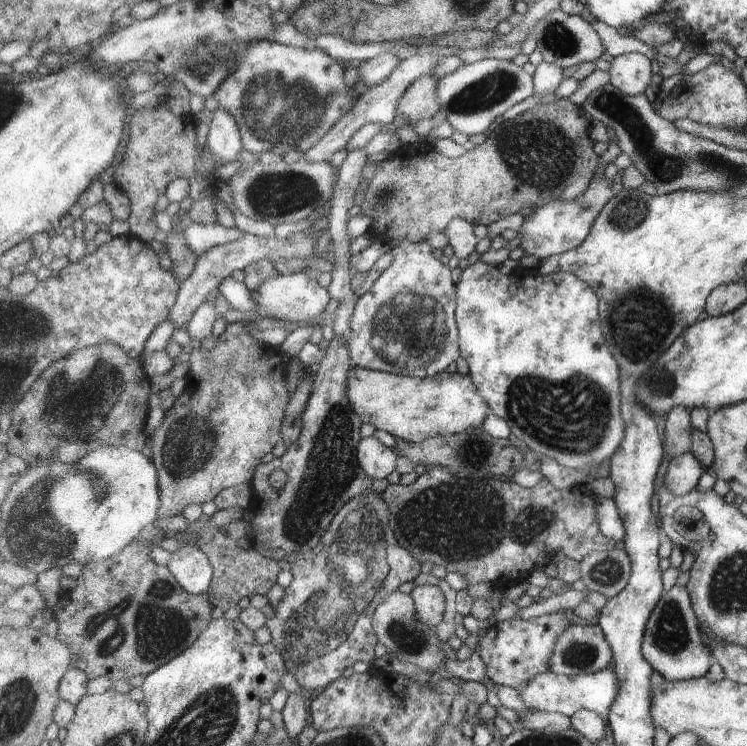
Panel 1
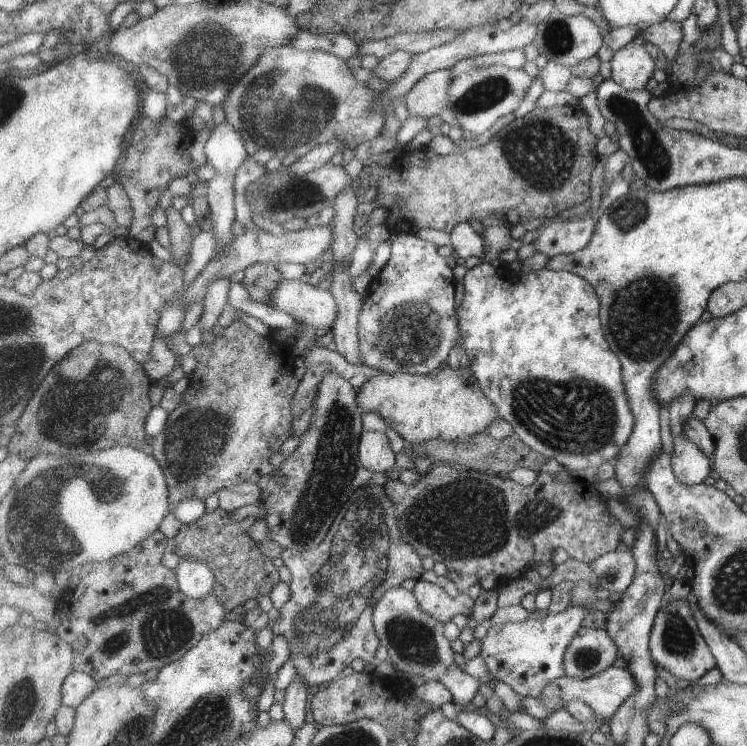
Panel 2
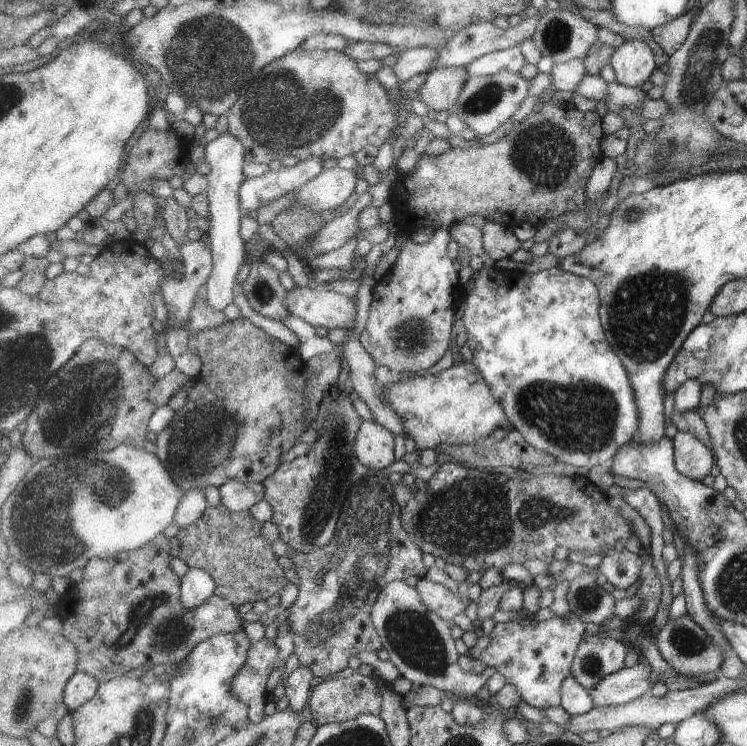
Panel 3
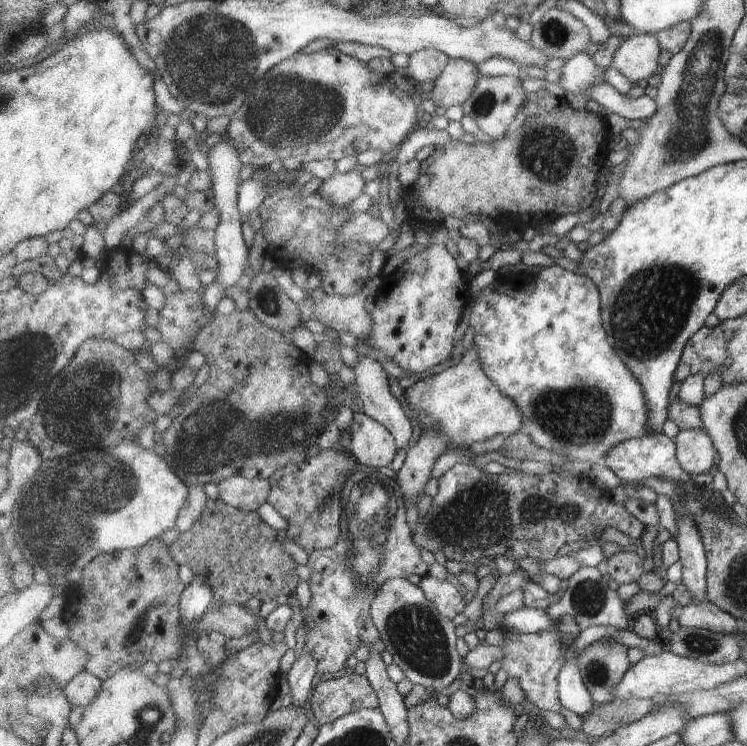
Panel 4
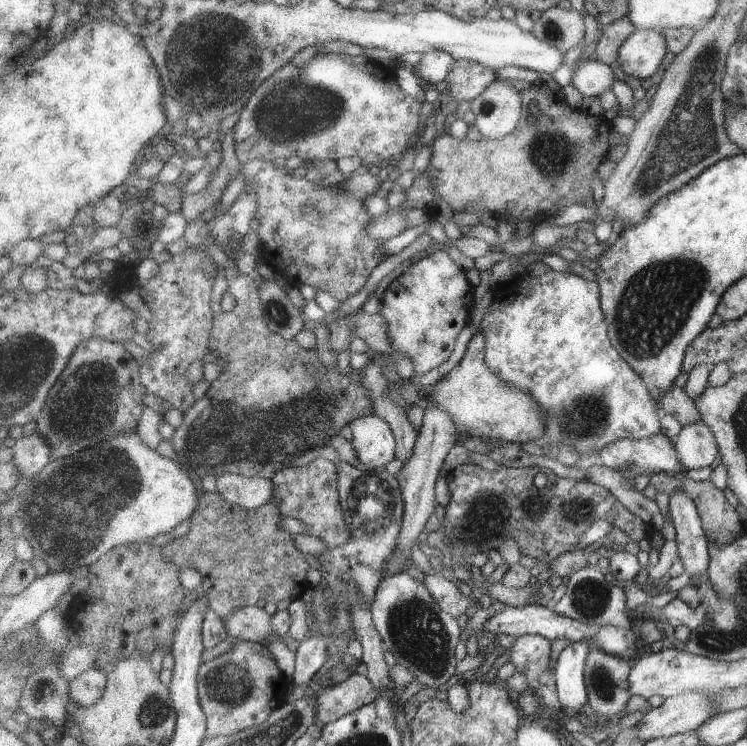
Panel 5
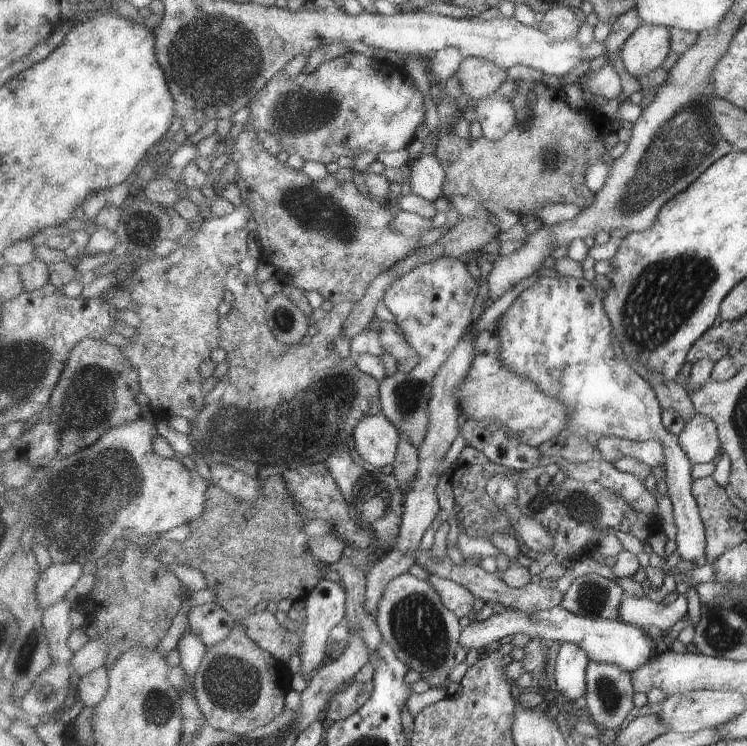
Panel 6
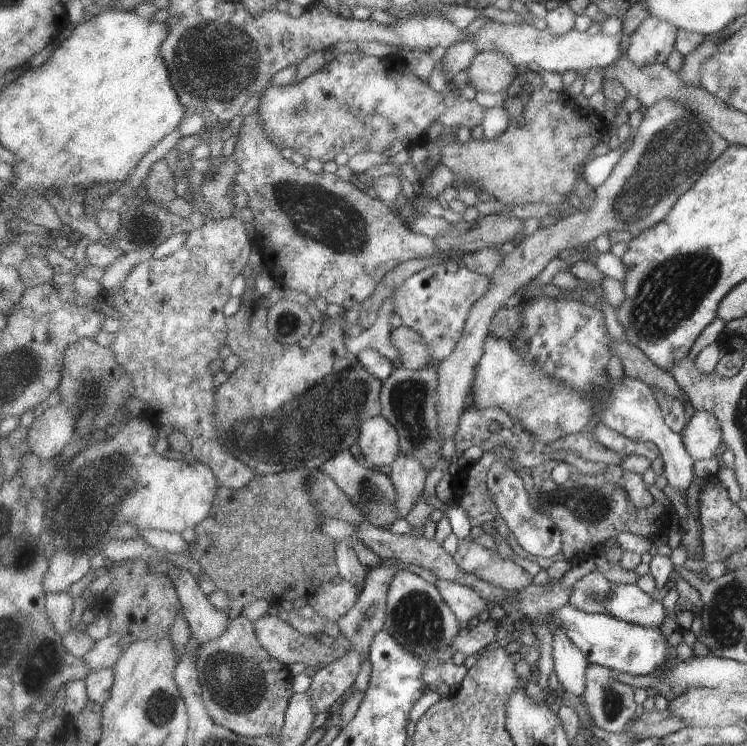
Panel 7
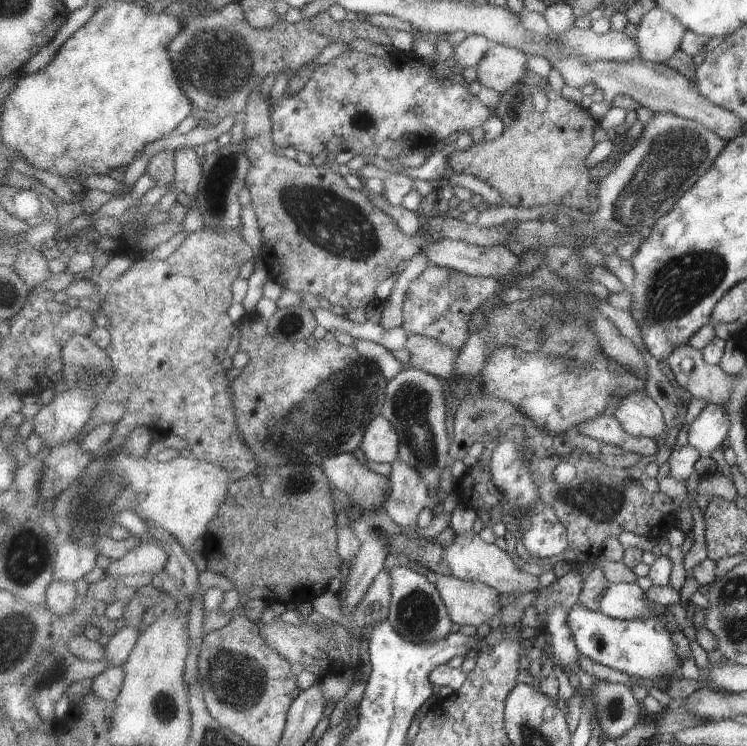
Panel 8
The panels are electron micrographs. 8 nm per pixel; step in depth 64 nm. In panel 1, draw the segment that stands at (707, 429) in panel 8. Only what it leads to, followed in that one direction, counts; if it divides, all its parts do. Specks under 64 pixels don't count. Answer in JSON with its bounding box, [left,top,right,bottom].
[664,451,705,496]

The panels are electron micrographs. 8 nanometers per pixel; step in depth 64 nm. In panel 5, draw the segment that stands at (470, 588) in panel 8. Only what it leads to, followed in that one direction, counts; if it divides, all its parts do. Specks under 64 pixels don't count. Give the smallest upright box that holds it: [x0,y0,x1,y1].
[423,575,474,618]

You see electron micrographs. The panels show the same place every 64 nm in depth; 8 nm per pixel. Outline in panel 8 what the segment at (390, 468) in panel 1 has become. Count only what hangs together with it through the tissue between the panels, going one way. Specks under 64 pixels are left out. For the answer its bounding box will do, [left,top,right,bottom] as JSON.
[360,414,400,465]

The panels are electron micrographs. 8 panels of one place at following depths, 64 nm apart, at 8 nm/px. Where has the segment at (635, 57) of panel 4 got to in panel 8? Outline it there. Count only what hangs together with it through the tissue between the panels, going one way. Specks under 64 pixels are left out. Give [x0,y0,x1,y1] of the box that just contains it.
[636,7,687,63]

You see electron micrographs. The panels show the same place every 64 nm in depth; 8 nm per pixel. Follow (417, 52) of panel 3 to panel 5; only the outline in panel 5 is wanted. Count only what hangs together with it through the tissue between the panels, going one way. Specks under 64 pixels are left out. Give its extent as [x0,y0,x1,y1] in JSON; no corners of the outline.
[412,51,455,85]

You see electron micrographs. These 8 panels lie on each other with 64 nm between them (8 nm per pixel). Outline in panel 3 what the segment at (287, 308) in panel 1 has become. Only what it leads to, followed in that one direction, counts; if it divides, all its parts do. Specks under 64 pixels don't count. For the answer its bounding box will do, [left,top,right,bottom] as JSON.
[287,285,357,328]

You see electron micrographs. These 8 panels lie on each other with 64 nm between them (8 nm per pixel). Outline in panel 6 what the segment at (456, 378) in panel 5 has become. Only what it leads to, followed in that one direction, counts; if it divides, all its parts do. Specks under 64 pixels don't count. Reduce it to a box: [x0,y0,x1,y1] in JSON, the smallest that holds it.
[457,329,571,447]

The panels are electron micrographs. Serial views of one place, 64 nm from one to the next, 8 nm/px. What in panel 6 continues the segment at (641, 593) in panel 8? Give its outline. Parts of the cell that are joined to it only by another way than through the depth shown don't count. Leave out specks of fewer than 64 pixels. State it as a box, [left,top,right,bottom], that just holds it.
[619,593,688,634]

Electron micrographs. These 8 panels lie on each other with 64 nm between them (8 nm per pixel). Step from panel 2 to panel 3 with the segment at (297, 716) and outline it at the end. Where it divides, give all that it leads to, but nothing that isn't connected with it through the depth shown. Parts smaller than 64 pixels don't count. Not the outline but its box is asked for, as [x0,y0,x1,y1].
[282,665,316,714]

